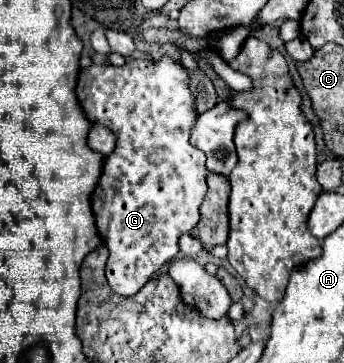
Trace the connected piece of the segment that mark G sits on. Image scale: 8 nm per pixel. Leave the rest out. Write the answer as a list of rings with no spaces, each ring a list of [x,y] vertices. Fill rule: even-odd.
[[[172,58],[160,62],[130,60],[124,66],[90,66],[80,70],[76,94],[86,116],[94,124],[110,128],[118,142],[116,150],[106,156],[100,182],[92,194],[92,210],[98,232],[110,252],[106,262],[106,278],[110,288],[120,296],[134,296],[154,272],[170,262],[178,252],[178,238],[190,232],[200,220],[200,204],[206,194],[206,156],[196,150],[188,138],[192,122],[196,122],[194,94],[188,88],[188,72]]]

